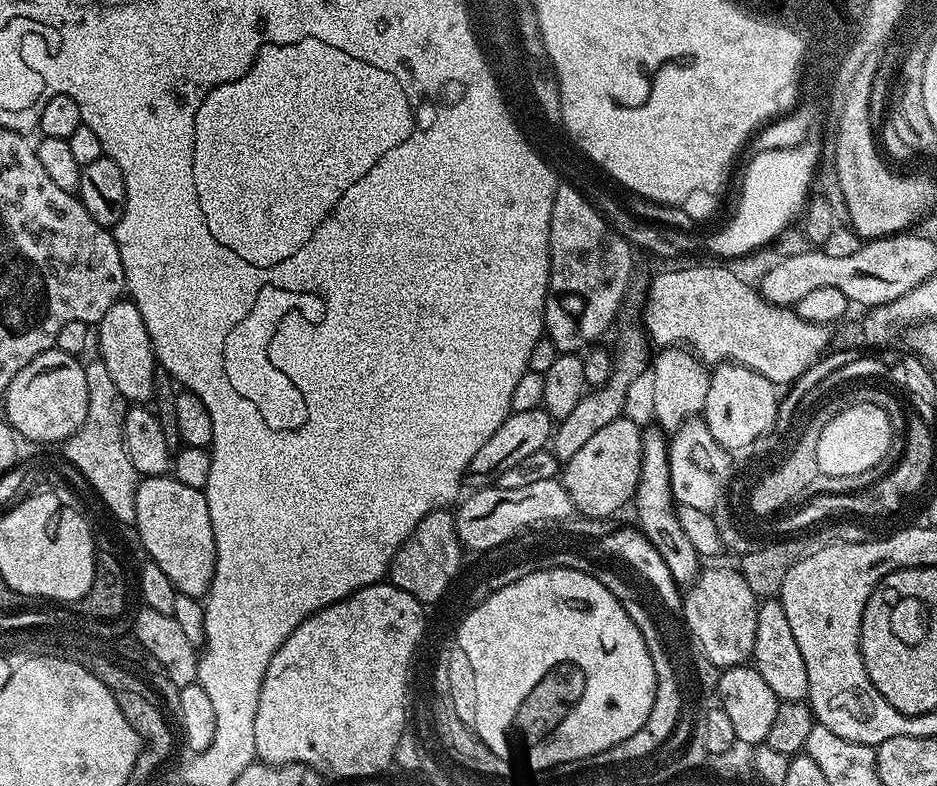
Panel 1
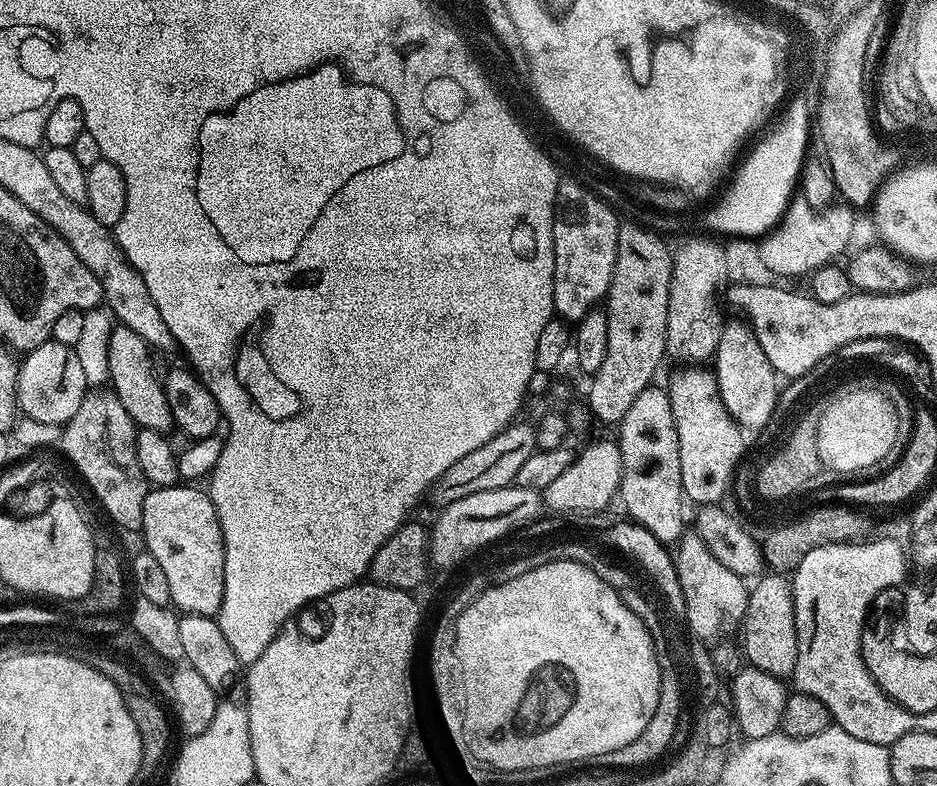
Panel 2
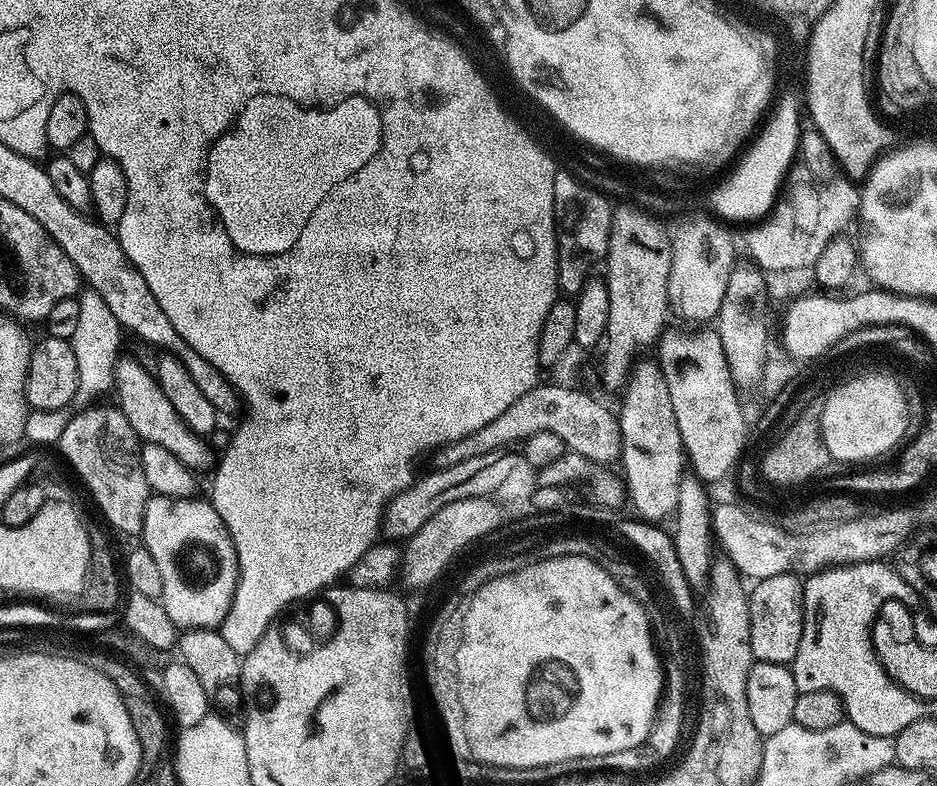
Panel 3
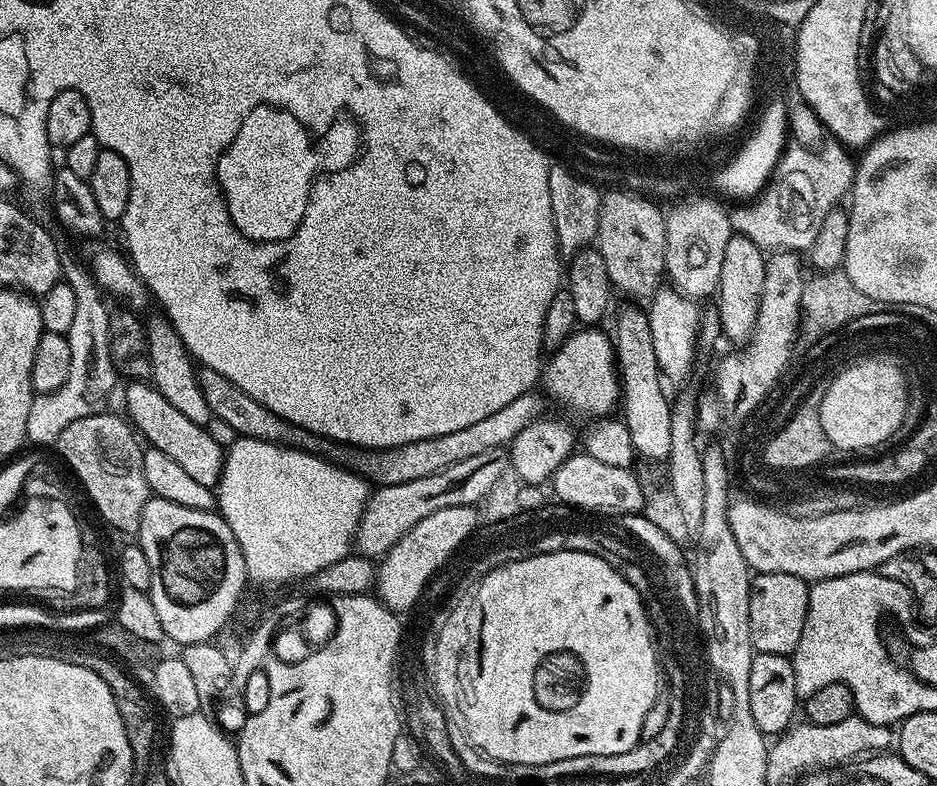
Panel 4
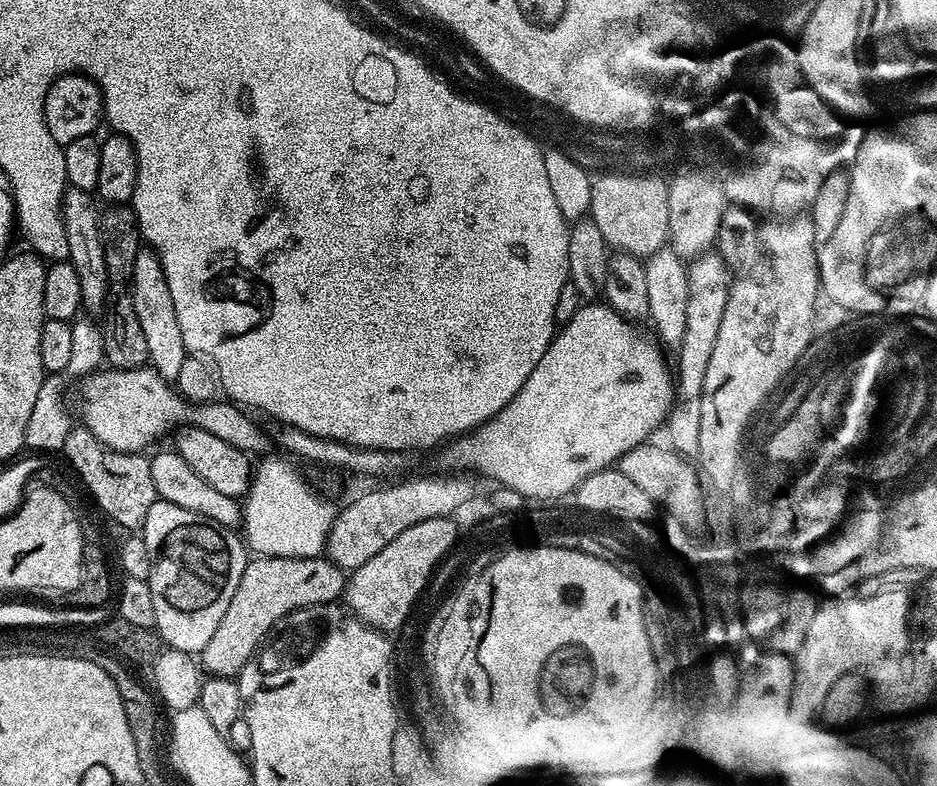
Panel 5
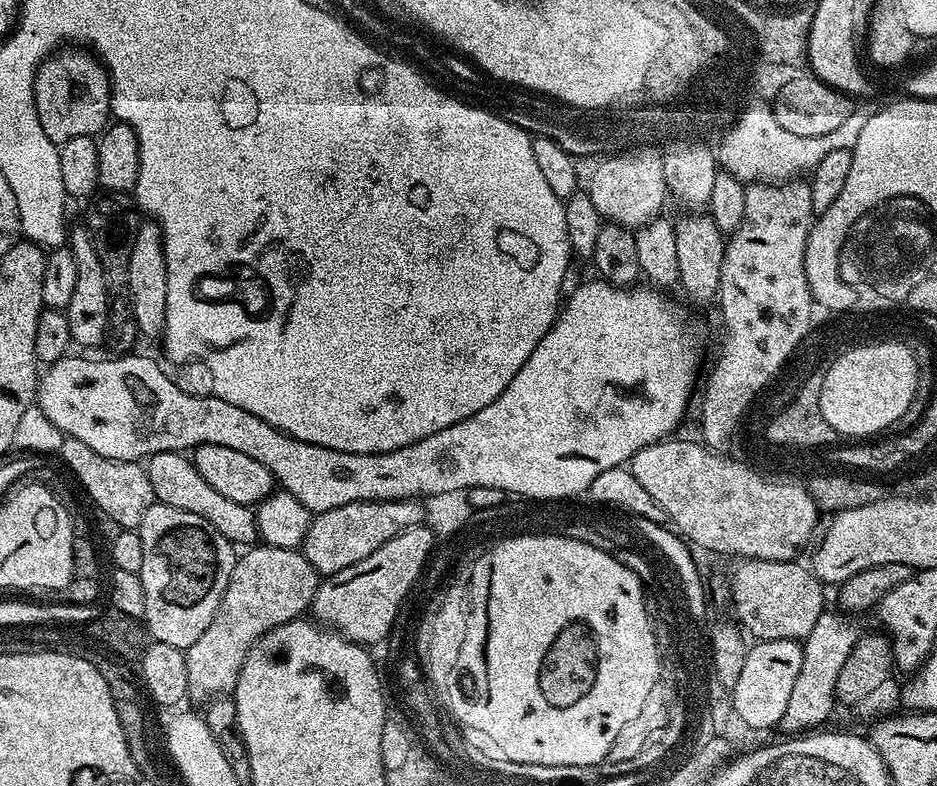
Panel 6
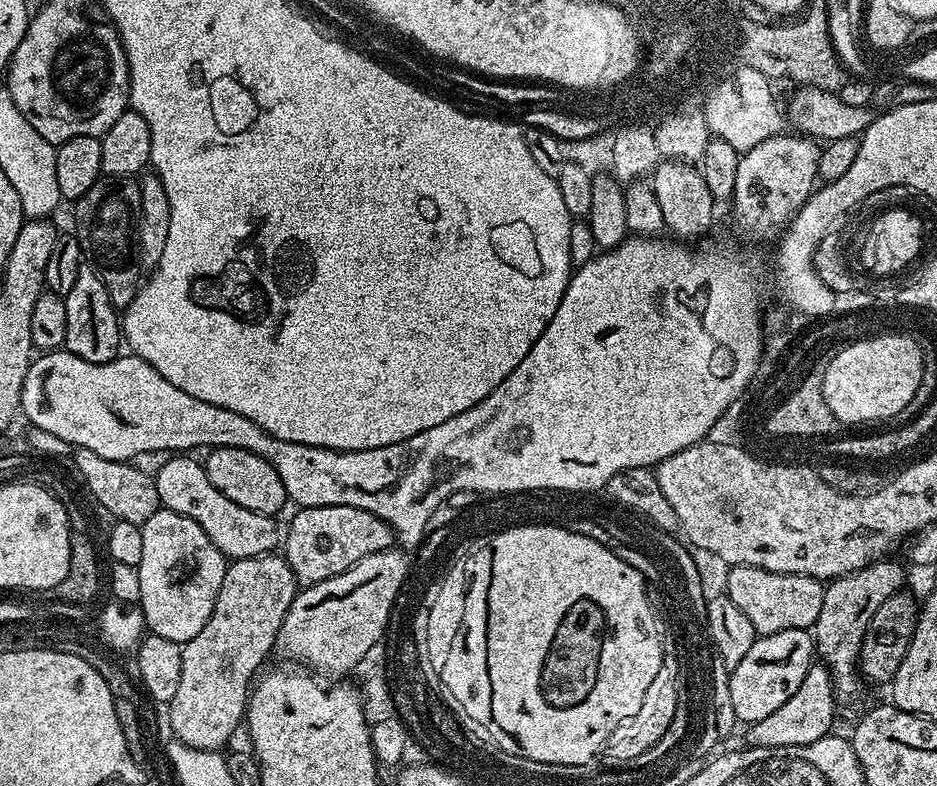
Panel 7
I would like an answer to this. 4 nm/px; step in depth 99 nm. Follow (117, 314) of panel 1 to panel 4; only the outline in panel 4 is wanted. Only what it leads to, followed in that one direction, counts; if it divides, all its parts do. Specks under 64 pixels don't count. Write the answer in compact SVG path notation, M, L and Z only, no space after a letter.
M132 382L124 392L124 408L133 429L153 448L174 458L190 478L196 479L201 486L215 489L224 472L225 445L213 438L211 431L203 424L190 422L175 406L170 406L160 391L148 382Z

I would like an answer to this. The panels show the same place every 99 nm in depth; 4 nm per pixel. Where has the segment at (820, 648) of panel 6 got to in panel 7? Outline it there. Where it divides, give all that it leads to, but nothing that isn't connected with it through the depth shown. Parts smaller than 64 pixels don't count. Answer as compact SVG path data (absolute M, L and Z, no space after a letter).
M813 663L808 669L806 678L802 678L802 686L774 714L766 714L756 724L747 725L747 743L754 748L778 748L780 746L806 746L810 742L818 742L833 731L832 719L836 716L837 697L834 695L832 676L823 663Z

